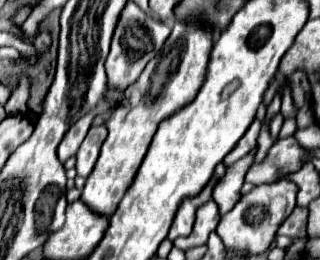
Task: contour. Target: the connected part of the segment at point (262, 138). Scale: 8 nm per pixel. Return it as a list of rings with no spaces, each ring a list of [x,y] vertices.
[[[263,122],[258,137],[258,152],[254,158],[254,164],[259,164],[266,156],[268,150],[274,144],[274,139],[271,137],[268,126]]]

